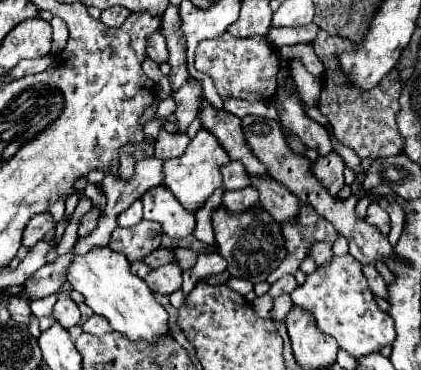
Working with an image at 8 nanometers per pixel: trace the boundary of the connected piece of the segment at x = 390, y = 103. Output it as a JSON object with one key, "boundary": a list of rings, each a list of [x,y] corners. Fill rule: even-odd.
{"boundary":[[[330,37],[330,53],[322,51],[322,63],[326,67],[326,89],[322,89],[320,97],[320,111],[322,115],[330,121],[332,131],[336,139],[354,149],[360,159],[378,159],[378,157],[392,157],[402,153],[404,141],[402,135],[396,129],[396,113],[400,109],[398,97],[400,97],[400,77],[398,71],[388,75],[388,83],[380,83],[382,87],[374,87],[366,93],[360,93],[356,89],[350,89],[344,81],[344,75],[338,71],[338,61],[336,55],[342,51],[350,51],[350,41],[342,37]],[[330,87],[330,89],[328,89]]]}

